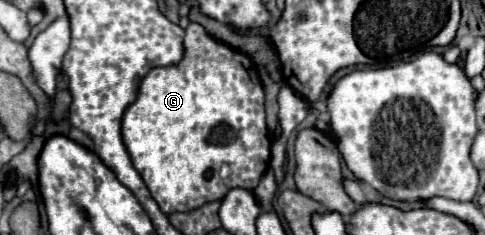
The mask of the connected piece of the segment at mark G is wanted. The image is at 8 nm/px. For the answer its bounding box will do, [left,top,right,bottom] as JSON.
[122,22,270,214]

